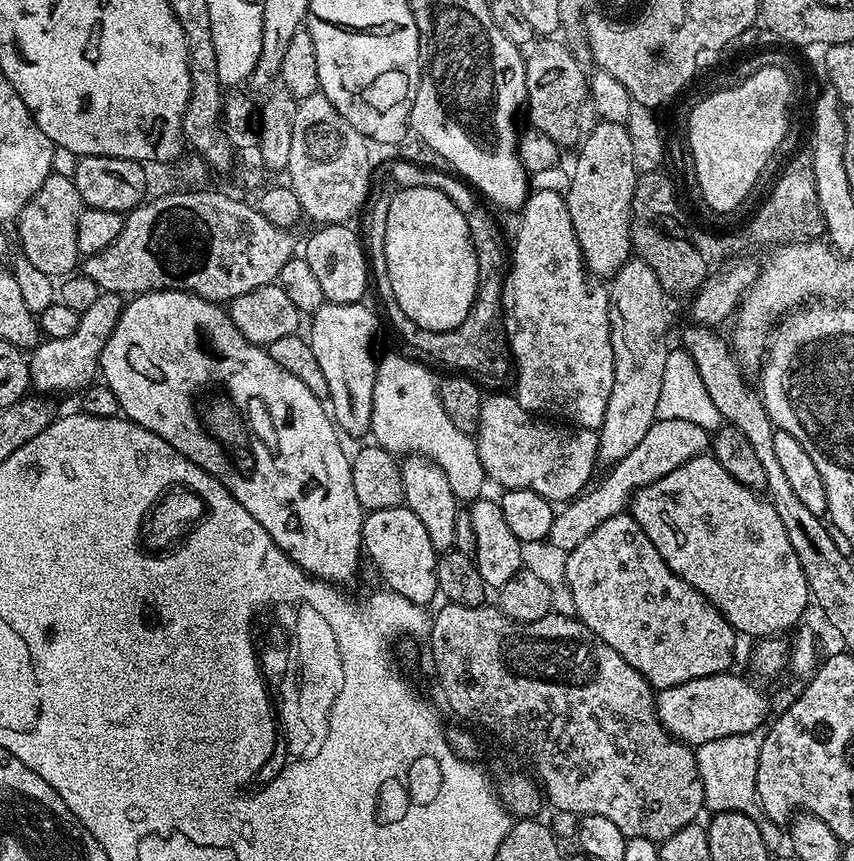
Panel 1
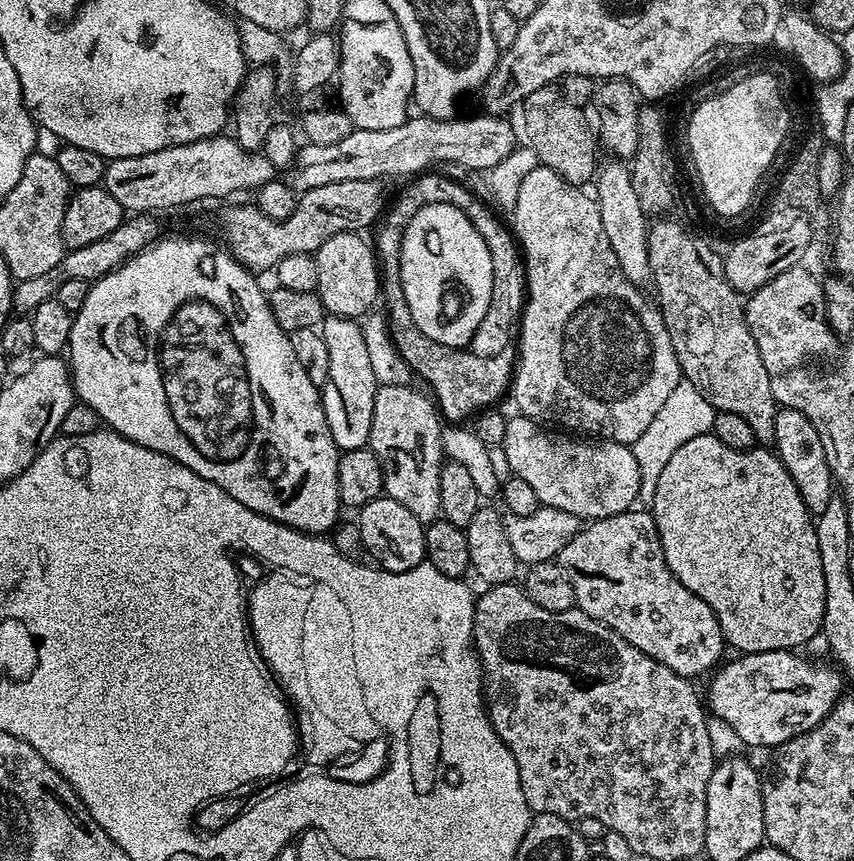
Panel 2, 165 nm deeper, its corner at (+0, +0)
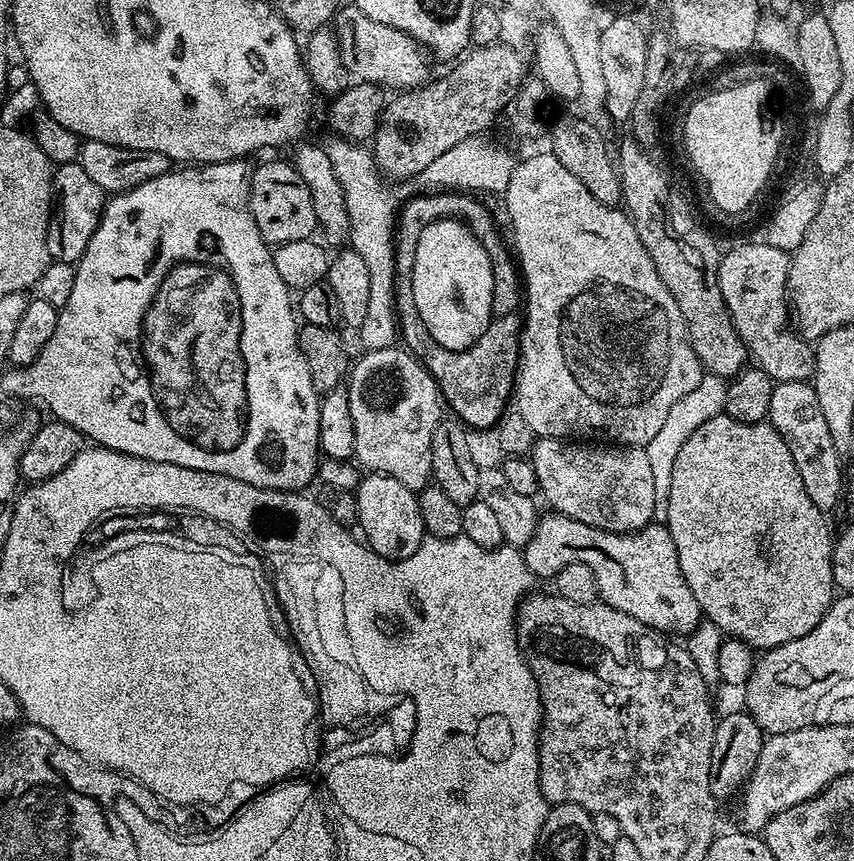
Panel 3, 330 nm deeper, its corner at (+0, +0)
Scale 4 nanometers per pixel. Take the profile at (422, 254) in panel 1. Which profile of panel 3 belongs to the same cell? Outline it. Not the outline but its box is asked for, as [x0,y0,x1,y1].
[411,220,494,351]

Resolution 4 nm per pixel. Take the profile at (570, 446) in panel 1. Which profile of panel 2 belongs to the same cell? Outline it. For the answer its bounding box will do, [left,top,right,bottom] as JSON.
[502,416,640,522]

